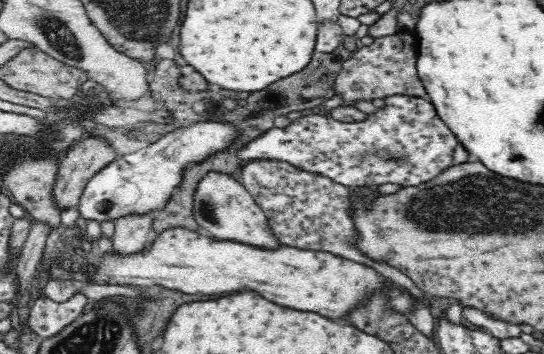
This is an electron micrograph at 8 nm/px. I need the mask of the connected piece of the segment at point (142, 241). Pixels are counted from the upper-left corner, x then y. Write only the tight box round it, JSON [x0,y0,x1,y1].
[113,214,155,256]

